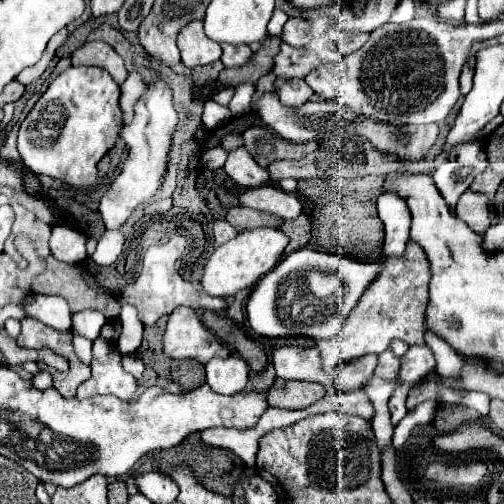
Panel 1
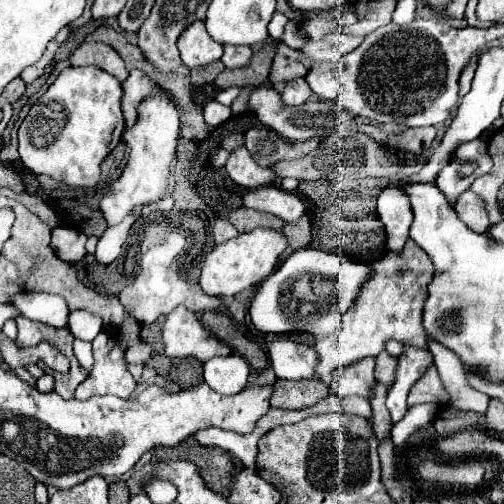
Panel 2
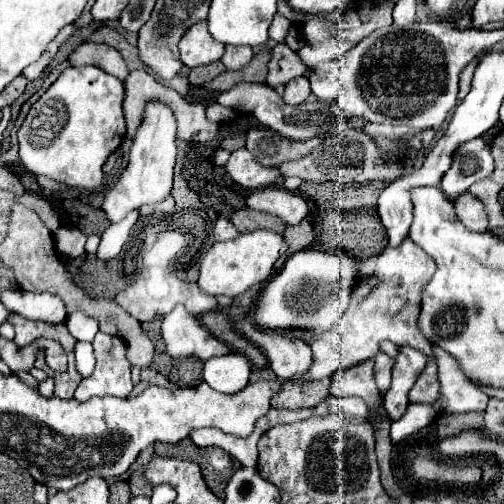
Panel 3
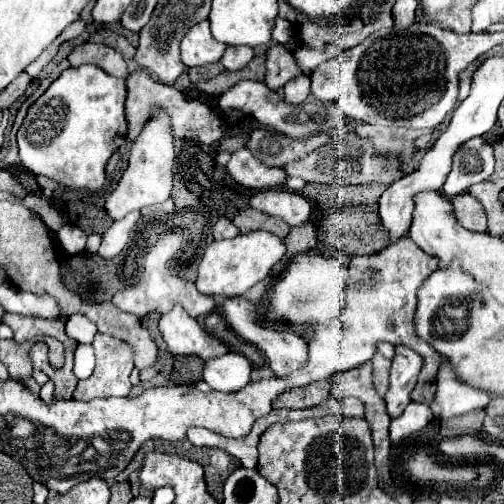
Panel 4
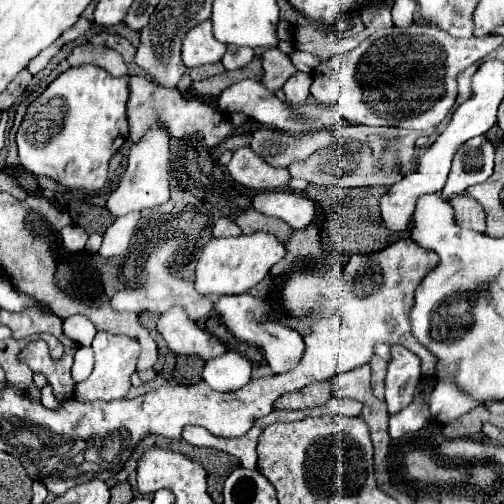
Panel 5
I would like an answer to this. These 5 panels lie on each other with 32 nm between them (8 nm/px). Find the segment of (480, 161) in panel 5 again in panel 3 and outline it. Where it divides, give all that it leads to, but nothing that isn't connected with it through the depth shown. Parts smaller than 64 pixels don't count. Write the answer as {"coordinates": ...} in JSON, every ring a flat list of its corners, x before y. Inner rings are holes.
{"coordinates":[[482,138,468,140,454,152,452,168,442,178,442,192,448,200,464,194,476,180,490,176,494,168,490,146]]}

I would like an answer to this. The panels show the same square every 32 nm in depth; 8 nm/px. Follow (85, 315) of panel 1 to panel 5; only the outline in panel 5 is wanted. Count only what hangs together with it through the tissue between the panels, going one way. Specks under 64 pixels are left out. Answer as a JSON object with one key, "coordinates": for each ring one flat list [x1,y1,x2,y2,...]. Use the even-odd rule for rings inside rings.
{"coordinates":[[80,314,66,318,62,330,70,340,74,340,80,346,90,346,94,340,94,334,96,334,94,324,86,316,80,316]]}

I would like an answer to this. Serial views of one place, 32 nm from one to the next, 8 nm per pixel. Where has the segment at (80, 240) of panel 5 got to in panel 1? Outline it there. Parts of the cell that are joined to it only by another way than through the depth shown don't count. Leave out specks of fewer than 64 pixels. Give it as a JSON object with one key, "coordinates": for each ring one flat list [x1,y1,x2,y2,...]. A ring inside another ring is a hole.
{"coordinates":[[56,224,52,228,52,236,50,236,50,250,56,260,70,262,70,264,82,262,88,256,86,254,86,236,68,226]]}

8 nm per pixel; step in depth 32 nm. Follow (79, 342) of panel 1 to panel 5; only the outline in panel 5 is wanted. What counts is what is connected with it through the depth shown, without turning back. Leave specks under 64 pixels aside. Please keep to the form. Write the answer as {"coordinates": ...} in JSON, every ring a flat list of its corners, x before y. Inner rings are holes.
{"coordinates":[[80,346,74,358,74,366,72,366,72,380,74,386,78,386,86,376,90,376,94,368,94,356,92,356,92,348,84,348]]}

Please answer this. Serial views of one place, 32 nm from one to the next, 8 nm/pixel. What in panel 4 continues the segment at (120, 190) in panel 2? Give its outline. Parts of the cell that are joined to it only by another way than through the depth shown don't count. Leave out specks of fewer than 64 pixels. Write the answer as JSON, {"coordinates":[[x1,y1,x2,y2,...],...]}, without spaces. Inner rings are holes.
{"coordinates":[[156,110,138,140,130,148,128,168,124,170,118,186,108,194,104,208,114,220,124,218,132,210,142,210,146,206,162,204,170,198,172,190,172,166,174,166,174,144,172,144,170,120,162,110]]}

